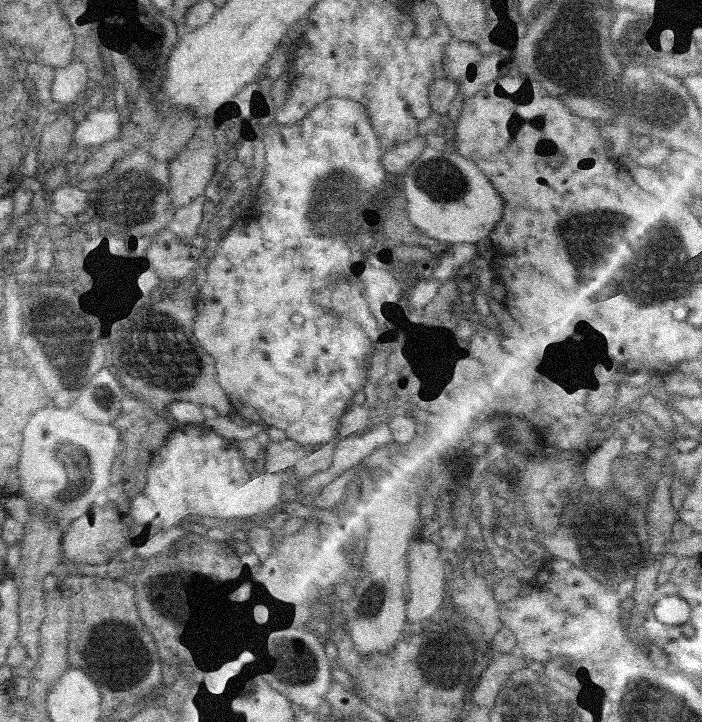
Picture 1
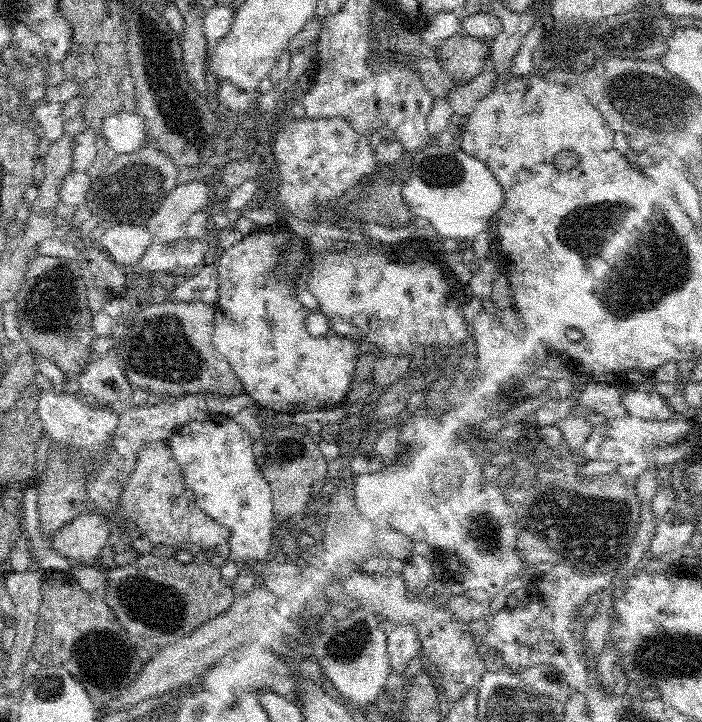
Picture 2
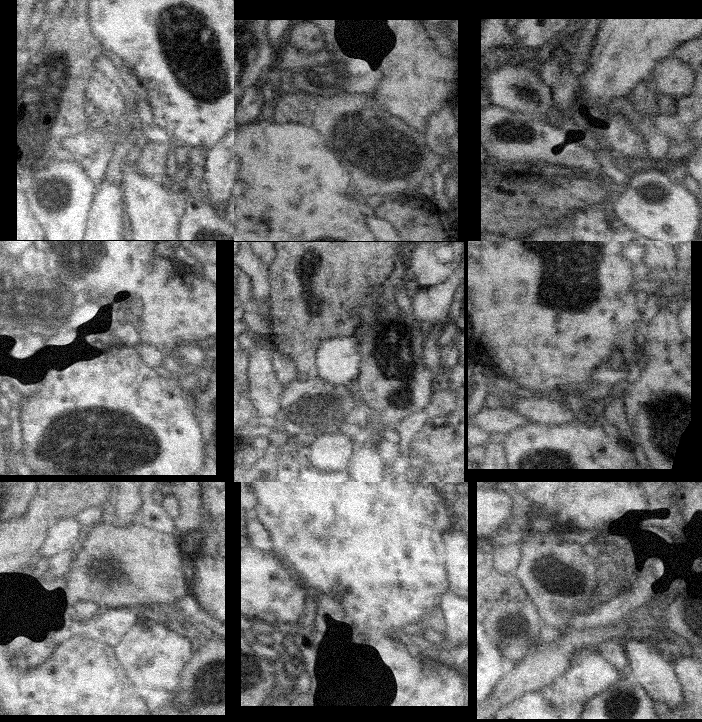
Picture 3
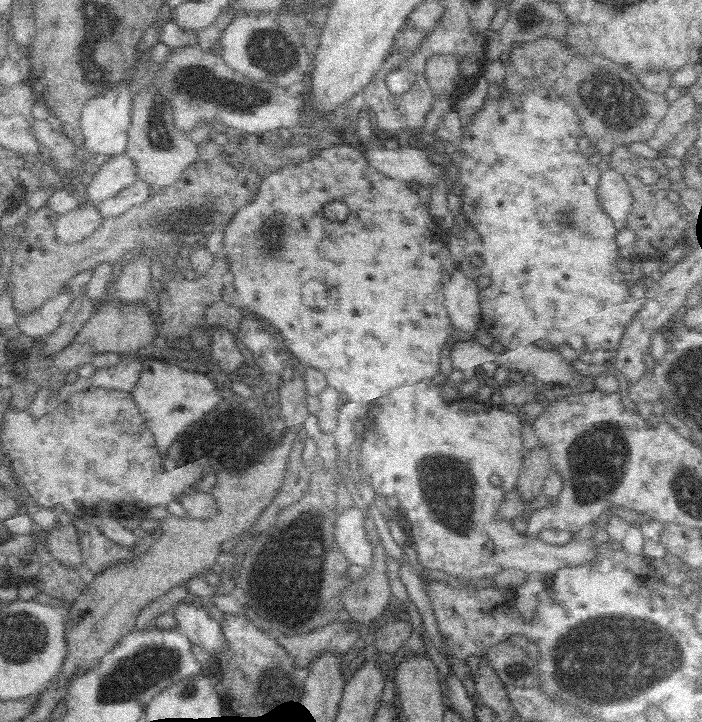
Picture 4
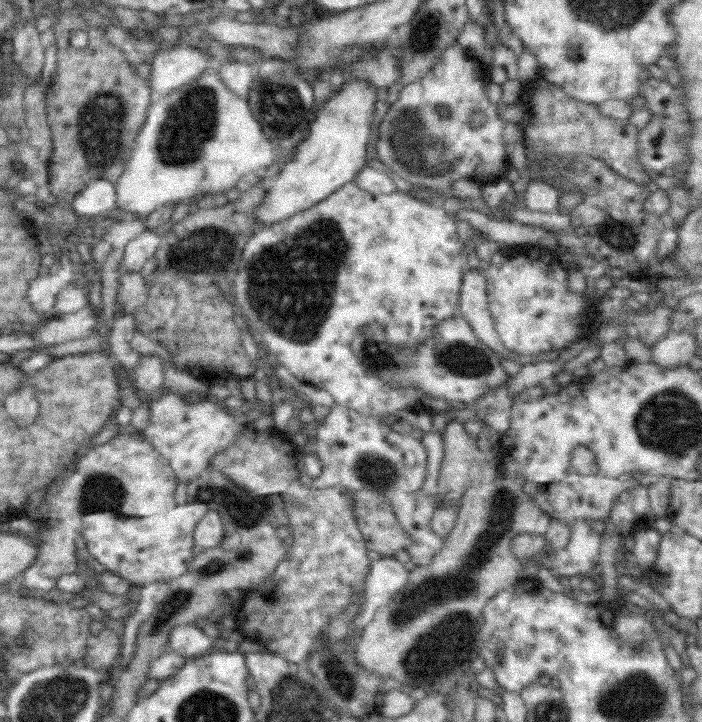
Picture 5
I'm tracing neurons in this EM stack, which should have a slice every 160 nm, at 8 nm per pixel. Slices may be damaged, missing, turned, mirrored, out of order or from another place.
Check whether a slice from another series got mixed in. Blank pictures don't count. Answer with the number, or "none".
none

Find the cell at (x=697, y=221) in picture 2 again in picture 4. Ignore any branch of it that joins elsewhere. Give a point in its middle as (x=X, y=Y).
(x=613, y=194)

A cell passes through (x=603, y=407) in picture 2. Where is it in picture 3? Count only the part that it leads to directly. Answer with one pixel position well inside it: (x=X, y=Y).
(x=489, y=420)

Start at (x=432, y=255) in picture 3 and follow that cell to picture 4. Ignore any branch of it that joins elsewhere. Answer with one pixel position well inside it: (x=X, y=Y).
(x=193, y=16)

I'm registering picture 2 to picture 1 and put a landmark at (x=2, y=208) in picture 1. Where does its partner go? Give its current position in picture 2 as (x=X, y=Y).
(x=16, y=199)

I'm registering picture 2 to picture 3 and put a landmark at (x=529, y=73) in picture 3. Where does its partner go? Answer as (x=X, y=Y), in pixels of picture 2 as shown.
(x=299, y=65)

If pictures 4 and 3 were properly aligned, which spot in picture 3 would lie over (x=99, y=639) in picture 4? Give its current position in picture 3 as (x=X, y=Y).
(x=530, y=663)

